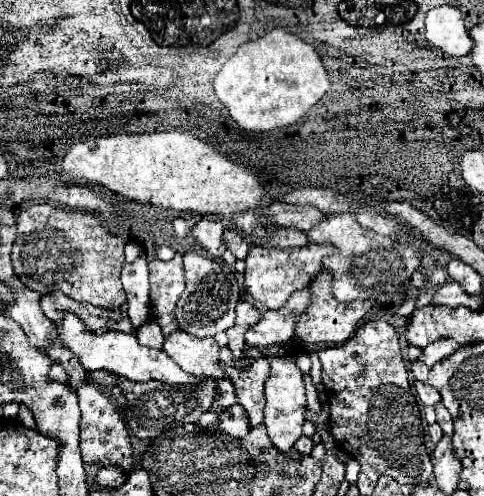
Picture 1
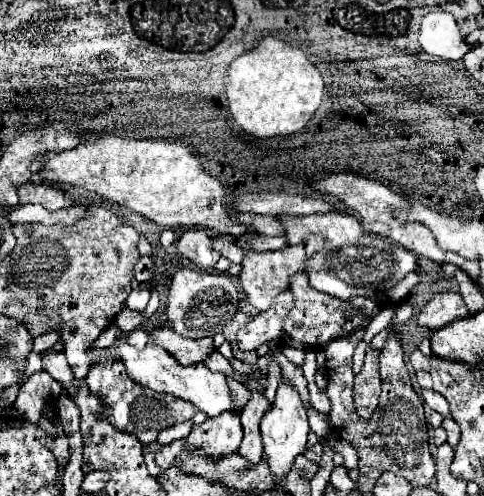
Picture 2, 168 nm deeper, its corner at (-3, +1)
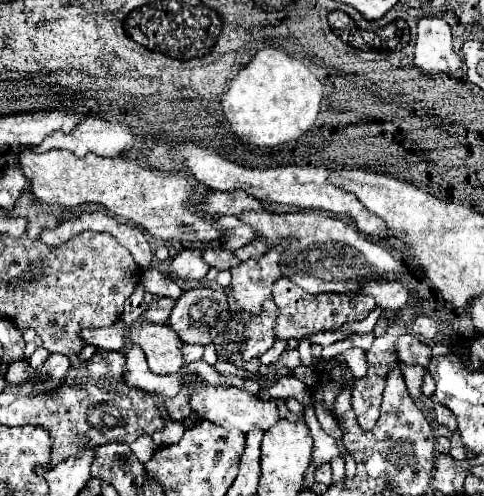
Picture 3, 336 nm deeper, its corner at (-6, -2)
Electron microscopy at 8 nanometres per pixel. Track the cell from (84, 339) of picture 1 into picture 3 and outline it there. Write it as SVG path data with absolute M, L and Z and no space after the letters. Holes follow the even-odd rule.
M190 374L184 376L180 382L180 392L188 392L190 396L190 408L204 420L210 420L226 430L240 430L246 434L246 430L252 430L252 426L258 426L262 430L268 430L270 426L274 426L274 422L278 420L278 408L274 400L262 402L258 396L234 388L234 386L212 386L212 384L204 384L204 380L198 374Z

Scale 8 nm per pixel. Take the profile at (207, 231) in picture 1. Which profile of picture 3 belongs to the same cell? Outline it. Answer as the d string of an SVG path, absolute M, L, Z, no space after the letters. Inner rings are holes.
M186 248L178 252L178 256L170 264L168 276L184 278L184 280L202 280L208 274L210 266L202 258L202 250L198 248Z

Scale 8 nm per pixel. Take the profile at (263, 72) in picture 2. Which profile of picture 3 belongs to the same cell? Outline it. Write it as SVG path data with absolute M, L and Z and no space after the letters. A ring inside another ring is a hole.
M264 48L256 52L252 62L246 64L232 82L228 82L228 88L222 94L222 110L232 130L250 144L280 146L302 136L316 122L322 92L322 82L308 66L282 50Z

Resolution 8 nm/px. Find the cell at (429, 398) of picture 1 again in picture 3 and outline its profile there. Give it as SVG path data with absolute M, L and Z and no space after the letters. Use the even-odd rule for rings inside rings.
M436 404L436 406L434 406L434 414L436 414L436 422L438 422L438 424L444 424L444 426L450 428L452 432L456 430L456 418L454 418L454 414L452 414L446 406Z

